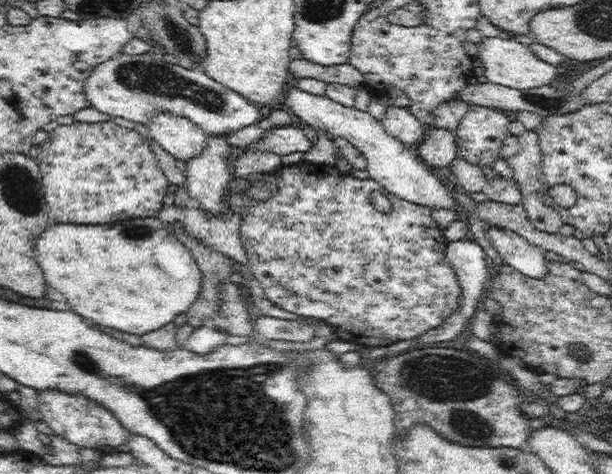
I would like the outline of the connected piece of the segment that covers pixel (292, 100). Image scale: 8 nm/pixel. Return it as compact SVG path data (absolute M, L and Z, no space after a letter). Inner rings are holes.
M298 87L286 90L285 104L301 118L302 124L322 129L332 137L344 138L360 150L367 161L366 171L369 178L378 182L378 185L381 185L386 191L400 199L426 206L429 209L444 208L444 210L460 211L453 196L452 186L443 180L438 180L432 174L432 168L418 156L413 148L386 132L382 122L374 119L367 111L342 106L342 104L330 100L330 97L325 94L320 96L310 94Z

